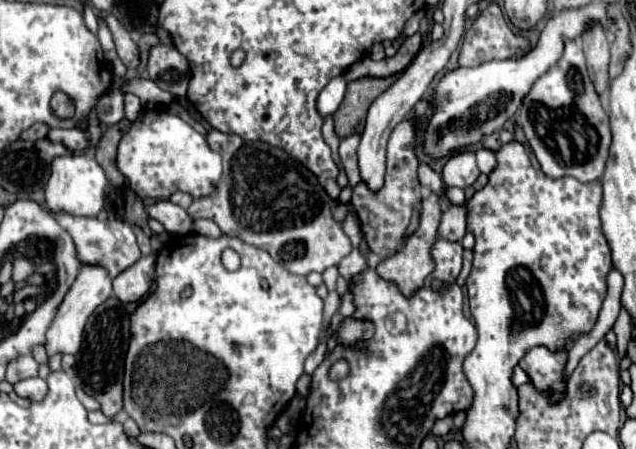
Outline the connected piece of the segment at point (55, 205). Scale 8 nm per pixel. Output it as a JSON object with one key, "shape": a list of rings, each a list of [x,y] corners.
{"shape":[[[64,155],[52,161],[52,173],[46,183],[46,207],[54,213],[68,213],[78,217],[96,217],[104,207],[104,189],[108,179],[104,169],[92,155]]]}

